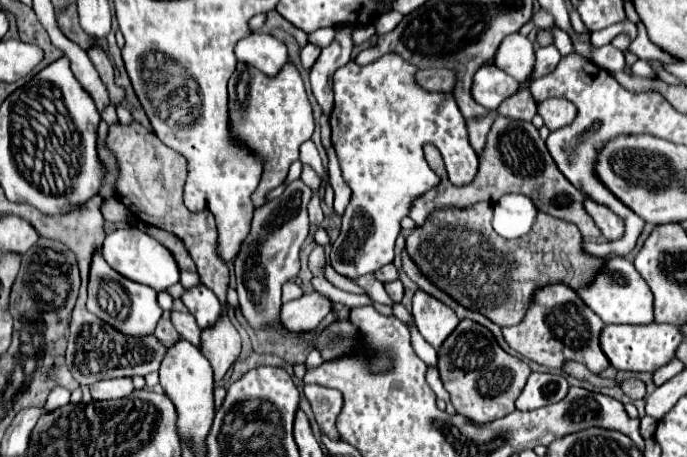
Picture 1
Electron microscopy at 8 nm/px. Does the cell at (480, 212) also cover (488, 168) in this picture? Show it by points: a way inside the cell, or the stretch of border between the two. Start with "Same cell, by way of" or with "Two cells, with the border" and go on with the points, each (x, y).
Two cells, with the border (416, 224), (425, 223), (427, 217), (431, 215), (433, 211), (444, 209), (445, 207), (468, 207), (480, 202), (487, 202), (490, 203), (492, 206)

